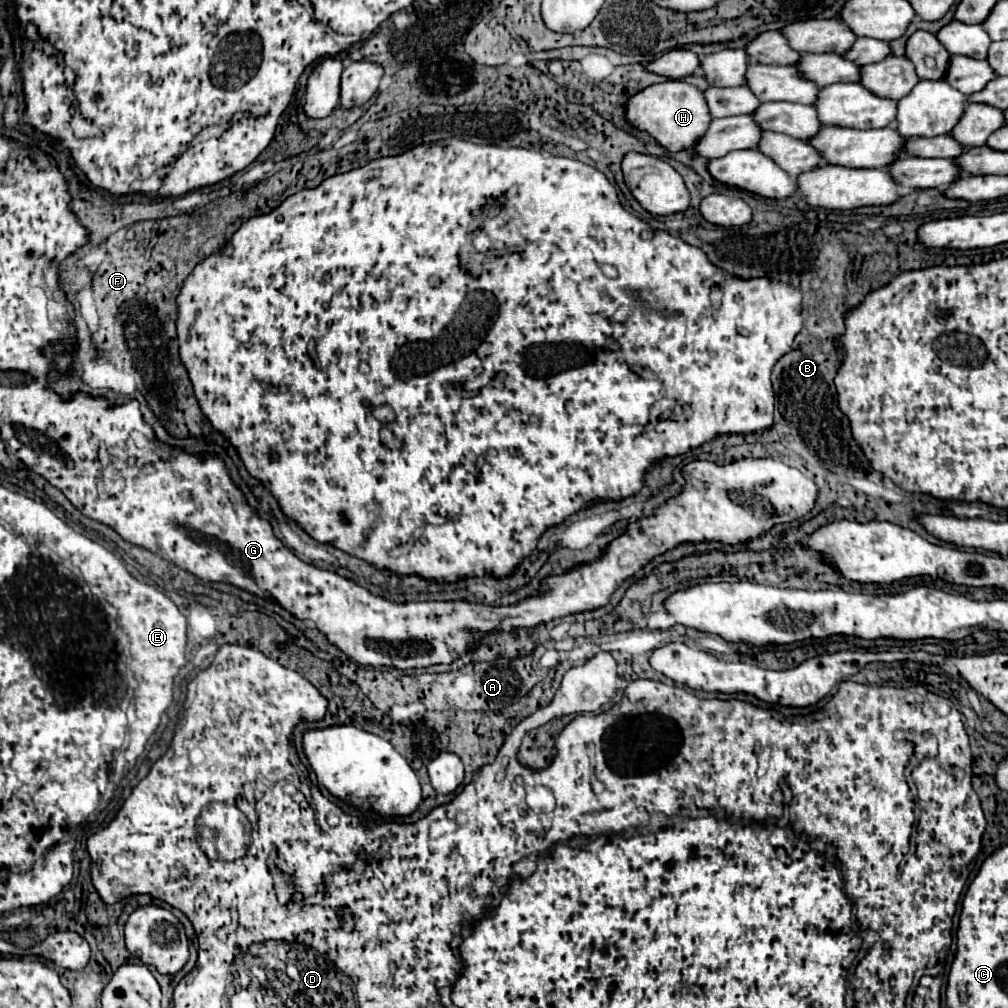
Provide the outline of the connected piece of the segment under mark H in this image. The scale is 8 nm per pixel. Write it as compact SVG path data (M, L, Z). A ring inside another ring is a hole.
M665 80L633 94L625 104L625 120L631 126L651 134L669 152L679 152L695 146L697 138L701 138L701 134L709 128L711 116L705 106L703 92L697 86L683 80Z

